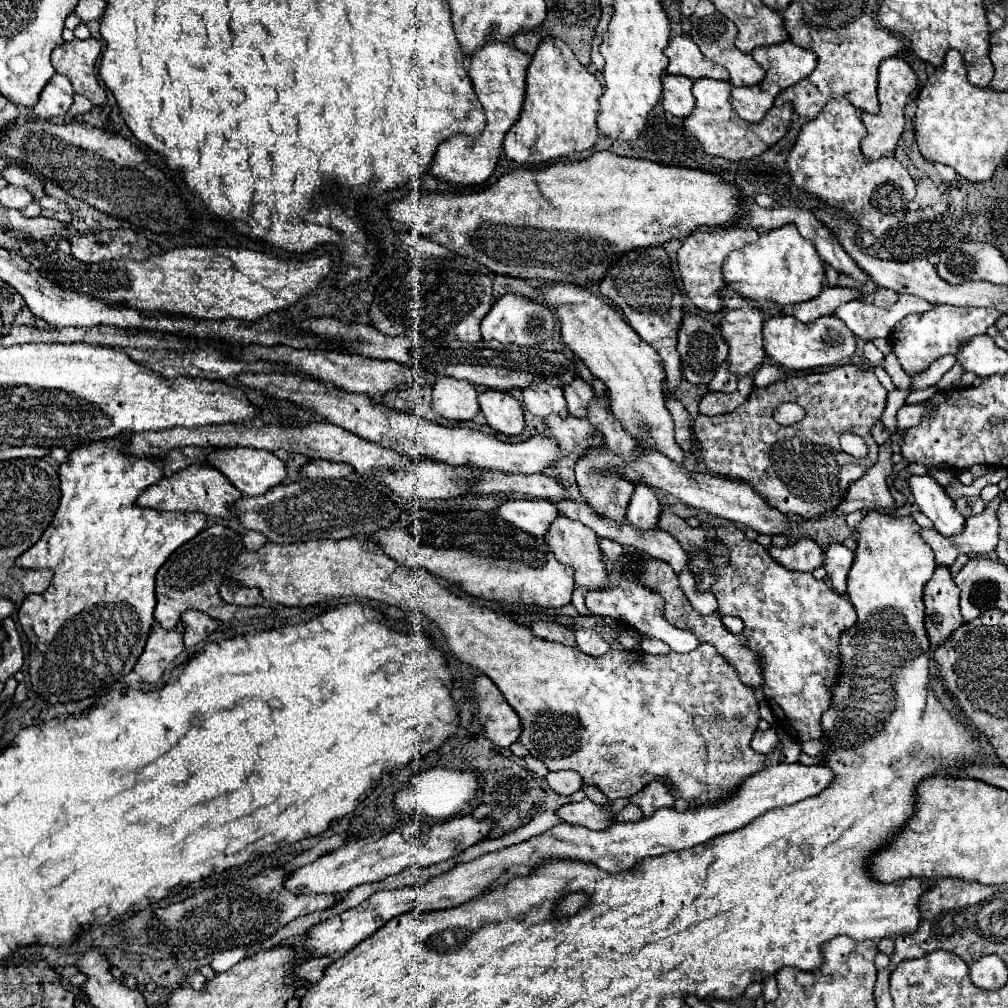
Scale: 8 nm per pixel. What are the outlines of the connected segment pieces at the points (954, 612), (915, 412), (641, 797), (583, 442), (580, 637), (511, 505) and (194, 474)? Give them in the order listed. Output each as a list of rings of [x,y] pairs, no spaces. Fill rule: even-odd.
[[[938,565],[924,591],[926,607],[926,631],[930,645],[940,645],[952,631],[956,631],[964,619],[960,615],[960,589],[956,587],[952,573],[946,565]]]
[[[920,403],[920,405],[904,405],[898,411],[898,433],[904,433],[912,425],[920,423],[920,415],[924,415],[924,403]]]
[[[652,781],[648,787],[644,787],[644,791],[630,797],[630,803],[638,805],[644,813],[644,817],[652,815],[654,811],[658,811],[662,807],[674,807],[674,801],[676,799],[674,799],[670,787],[662,781]]]
[[[548,415],[544,421],[550,429],[550,439],[554,439],[564,455],[578,457],[588,447],[600,447],[604,443],[604,439],[600,439],[600,433],[586,419],[578,419],[572,415]]]
[[[578,629],[576,631],[576,647],[586,653],[586,655],[592,655],[592,657],[600,657],[604,653],[610,651],[608,643],[592,629]]]
[[[522,499],[522,501],[506,501],[494,511],[494,515],[532,537],[542,537],[552,519],[558,517],[558,511],[556,507],[552,507],[550,501]]]
[[[190,465],[172,477],[164,477],[156,485],[148,487],[140,499],[136,501],[140,507],[150,509],[166,509],[166,511],[202,511],[214,517],[230,517],[234,515],[234,503],[242,493],[212,465]]]

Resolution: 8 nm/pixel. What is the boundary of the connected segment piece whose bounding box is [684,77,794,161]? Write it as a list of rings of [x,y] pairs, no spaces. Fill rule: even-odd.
[[[702,77],[702,79],[694,81],[692,93],[696,97],[696,109],[692,111],[692,115],[688,119],[684,119],[684,127],[692,135],[696,135],[696,139],[702,143],[704,151],[708,151],[710,155],[720,155],[720,157],[732,159],[732,161],[756,157],[756,155],[764,153],[768,147],[772,147],[774,143],[778,143],[786,135],[792,115],[794,115],[792,103],[784,103],[782,107],[772,107],[760,123],[748,123],[748,121],[740,119],[730,103],[730,93],[732,93],[730,81]]]

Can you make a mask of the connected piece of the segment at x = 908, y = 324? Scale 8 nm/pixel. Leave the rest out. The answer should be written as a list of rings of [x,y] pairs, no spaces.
[[[936,305],[932,311],[926,313],[912,313],[906,315],[900,323],[896,323],[892,339],[892,351],[898,357],[902,369],[914,377],[922,371],[926,371],[936,359],[940,359],[946,353],[956,353],[958,345],[968,341],[974,335],[984,335],[988,327],[1000,319],[1002,313],[994,311],[992,307],[978,307],[978,309],[960,309],[952,305]]]

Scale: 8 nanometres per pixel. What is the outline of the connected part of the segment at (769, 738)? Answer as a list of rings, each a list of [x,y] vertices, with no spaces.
[[[758,729],[752,737],[752,749],[758,753],[764,753],[764,755],[772,753],[776,745],[778,745],[778,735],[774,729],[768,729],[768,731]]]

